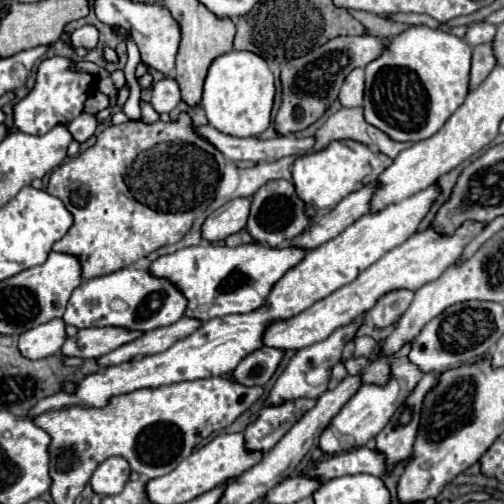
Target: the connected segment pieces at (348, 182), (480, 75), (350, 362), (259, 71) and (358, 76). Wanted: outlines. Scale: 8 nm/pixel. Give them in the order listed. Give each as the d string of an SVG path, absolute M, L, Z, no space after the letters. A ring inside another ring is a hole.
M331 141L327 149L297 157L293 165L293 185L299 197L305 201L307 215L319 217L329 213L349 193L361 189L367 183L373 183L389 165L389 157L367 149L367 145L359 145L359 141Z
M493 43L487 45L477 45L473 47L473 63L471 63L471 89L475 89L497 65L495 53L493 53Z
M351 357L343 361L349 375L359 375L363 383L385 385L389 379L389 363L387 359L367 359L367 357Z
M229 51L217 57L207 73L203 101L209 125L233 137L259 137L271 123L275 97L275 77L259 55L251 51Z
M353 69L347 75L339 91L339 103L343 107L361 107L363 105L363 83L365 83L363 69Z

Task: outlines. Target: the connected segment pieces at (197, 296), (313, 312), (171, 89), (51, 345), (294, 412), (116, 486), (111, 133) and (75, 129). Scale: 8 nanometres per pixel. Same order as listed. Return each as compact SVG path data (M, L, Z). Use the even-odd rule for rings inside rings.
M203 243L197 247L185 247L171 255L159 257L157 261L151 263L149 269L157 277L167 277L169 281L173 281L179 287L179 291L183 291L183 295L189 301L187 311L185 311L187 317L199 319L199 321L209 321L209 319L231 315L231 313L251 313L251 311L263 307L273 285L289 269L299 265L305 255L307 255L307 249L303 249L303 247L271 247L267 243L243 243L239 247L227 247L227 245Z
M465 221L463 225L459 225L459 229L455 229L453 235L443 235L443 233L431 229L431 227L421 231L421 233L415 233L405 243L391 249L387 255L383 255L369 269L359 273L359 277L353 283L343 285L341 289L337 289L329 297L313 303L309 309L301 311L295 317L279 319L279 321L273 321L271 325L267 325L267 329L263 333L263 345L285 351L285 349L303 349L303 347L309 347L317 341L327 339L337 327L347 325L357 315L369 311L381 295L389 293L393 289L417 291L425 283L435 281L449 265L453 265L457 261L457 257L463 253L463 249L485 227L487 227L487 223L481 223L481 221Z
M161 79L153 85L153 97L151 97L151 105L157 113L169 113L173 107L177 107L177 103L181 101L179 97L179 85L175 79Z
M51 319L49 323L25 331L19 337L19 351L27 359L43 359L55 355L65 339L65 323L61 319Z
M295 399L279 407L261 409L257 419L253 419L243 431L247 447L267 453L309 409L315 407L315 403L317 399Z
M109 457L95 469L91 477L91 487L95 493L117 495L129 481L129 473L131 467L123 457Z
M181 115L177 123L157 121L145 125L143 121L129 121L107 127L93 147L57 167L49 177L47 191L59 197L73 215L73 227L53 245L53 251L77 257L81 263L81 277L93 279L133 265L159 247L181 241L191 229L201 203L215 195L225 163L225 157L195 133L189 115Z
M83 111L79 117L75 117L75 121L71 121L71 123L67 125L67 129L69 129L69 133L73 135L75 141L83 143L83 141L87 141L87 139L95 133L95 129L97 129L97 119L95 119L95 115Z

